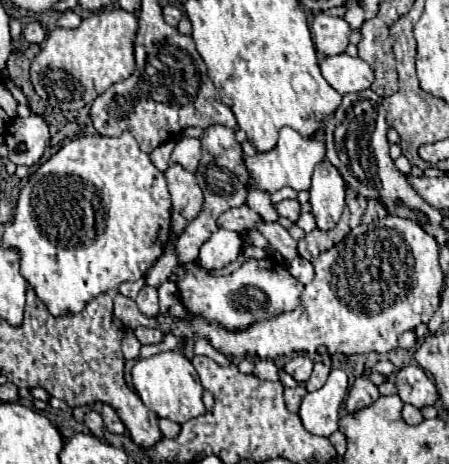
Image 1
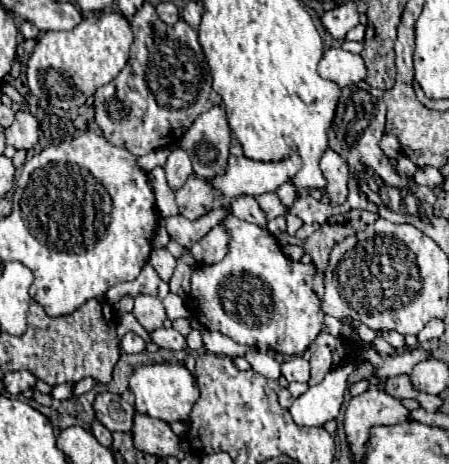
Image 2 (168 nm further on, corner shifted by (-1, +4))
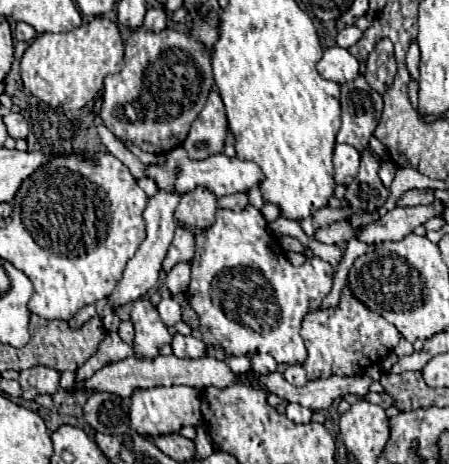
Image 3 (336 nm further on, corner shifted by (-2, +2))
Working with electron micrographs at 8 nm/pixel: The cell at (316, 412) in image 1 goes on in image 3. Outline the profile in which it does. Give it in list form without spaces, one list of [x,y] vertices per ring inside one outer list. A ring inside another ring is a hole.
[[[287,404],[287,418],[297,424],[307,424],[313,418],[313,410],[299,404]]]

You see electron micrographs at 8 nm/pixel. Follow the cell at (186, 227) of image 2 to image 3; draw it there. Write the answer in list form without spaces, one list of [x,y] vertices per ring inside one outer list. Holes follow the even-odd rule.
[[[177,228],[175,238],[169,246],[169,252],[163,260],[163,270],[167,272],[177,262],[191,262],[193,254],[195,254],[195,236],[189,230]]]

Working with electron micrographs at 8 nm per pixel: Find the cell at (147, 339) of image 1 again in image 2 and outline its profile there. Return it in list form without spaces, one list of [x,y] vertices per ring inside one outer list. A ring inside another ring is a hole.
[[[160,328],[160,330],[154,330],[150,332],[150,338],[154,344],[158,344],[160,348],[166,348],[166,350],[186,350],[186,338],[176,332],[174,328]]]

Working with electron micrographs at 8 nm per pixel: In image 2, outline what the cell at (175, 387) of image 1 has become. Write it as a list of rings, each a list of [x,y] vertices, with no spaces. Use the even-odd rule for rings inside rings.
[[[146,364],[134,370],[130,378],[130,390],[136,398],[134,408],[140,414],[164,420],[168,424],[172,422],[186,422],[190,418],[190,410],[194,402],[200,396],[198,384],[192,378],[192,374],[182,364]]]

